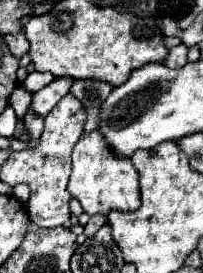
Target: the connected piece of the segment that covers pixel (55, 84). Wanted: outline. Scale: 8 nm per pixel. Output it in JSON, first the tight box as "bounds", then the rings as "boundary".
{"bounds":[32,77,74,117],"boundary":[[[58,77],[52,83],[48,83],[44,89],[40,89],[38,93],[34,93],[34,99],[32,99],[34,113],[38,113],[38,115],[44,117],[64,95],[68,95],[72,83],[74,81],[70,81],[70,77]]]}

